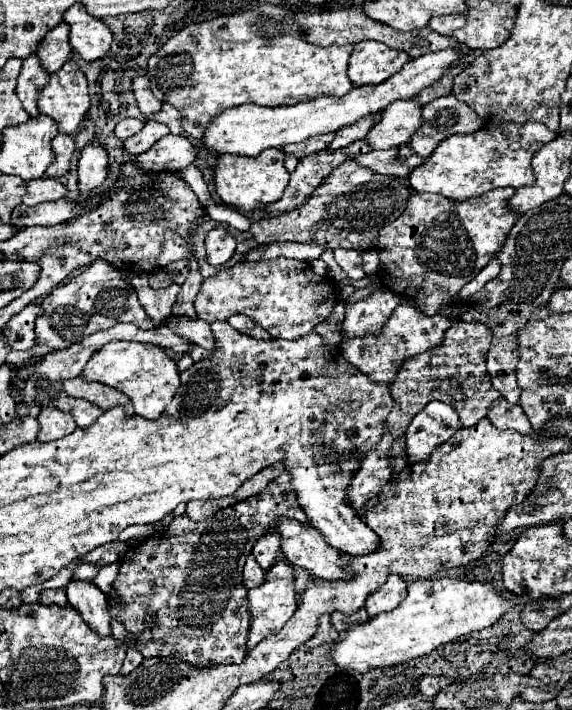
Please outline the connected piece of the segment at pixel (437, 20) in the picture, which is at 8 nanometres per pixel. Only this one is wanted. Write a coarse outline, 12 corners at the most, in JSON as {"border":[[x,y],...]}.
{"border":[[465,15],[433,17],[429,27],[441,35],[451,35],[465,25]]}

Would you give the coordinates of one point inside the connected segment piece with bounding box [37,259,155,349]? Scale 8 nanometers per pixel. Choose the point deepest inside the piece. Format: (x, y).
(97, 299)

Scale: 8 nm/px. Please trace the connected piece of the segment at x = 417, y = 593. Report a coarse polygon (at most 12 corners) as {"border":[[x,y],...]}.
{"border":[[419,579],[395,611],[351,625],[339,667],[369,671],[491,627],[523,595]]}

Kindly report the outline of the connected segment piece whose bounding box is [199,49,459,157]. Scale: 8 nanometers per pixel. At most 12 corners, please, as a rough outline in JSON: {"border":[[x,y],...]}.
{"border":[[457,49],[421,55],[385,83],[291,107],[239,105],[199,147],[257,157],[339,131],[439,81]]}

